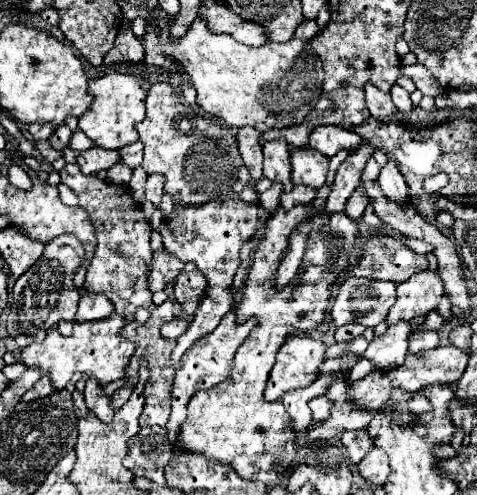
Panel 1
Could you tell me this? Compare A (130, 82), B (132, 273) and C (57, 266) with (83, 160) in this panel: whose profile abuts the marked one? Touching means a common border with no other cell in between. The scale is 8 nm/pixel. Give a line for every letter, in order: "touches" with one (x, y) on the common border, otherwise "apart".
A: touches (106, 148)
B: touches (85, 173)
C: apart

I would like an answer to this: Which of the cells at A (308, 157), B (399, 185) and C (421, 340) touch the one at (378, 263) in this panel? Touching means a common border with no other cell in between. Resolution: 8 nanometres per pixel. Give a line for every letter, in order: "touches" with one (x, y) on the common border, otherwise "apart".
A: apart
B: apart
C: apart

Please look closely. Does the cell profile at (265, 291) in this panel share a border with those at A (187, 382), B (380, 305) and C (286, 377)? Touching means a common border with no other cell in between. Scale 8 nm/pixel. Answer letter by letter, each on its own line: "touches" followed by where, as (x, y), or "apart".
A: touches (224, 376)
B: touches (329, 306)
C: touches (270, 372)

